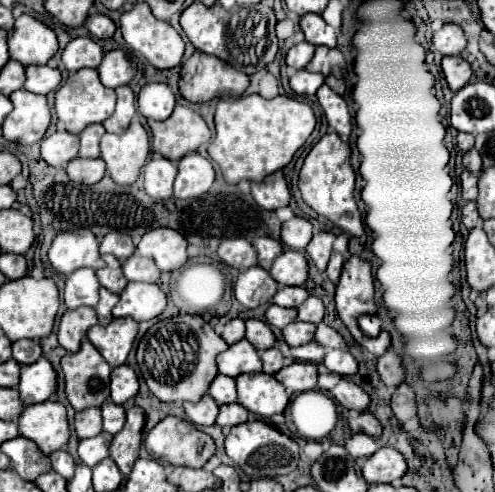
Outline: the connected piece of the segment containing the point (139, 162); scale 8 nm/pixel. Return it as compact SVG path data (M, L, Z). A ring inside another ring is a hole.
M133 118L133 122L129 124L127 132L121 132L121 134L109 134L107 132L101 138L101 158L107 164L109 176L117 184L133 184L137 180L139 170L143 168L147 156L149 156L149 136L147 136L145 128L141 126L141 122L137 118Z

